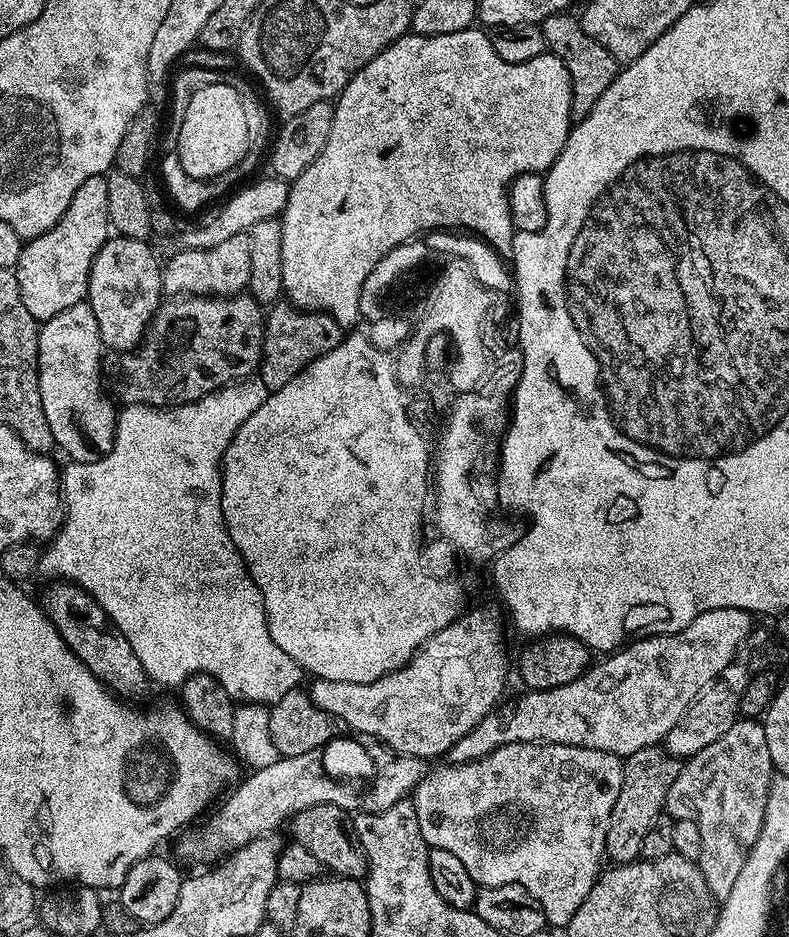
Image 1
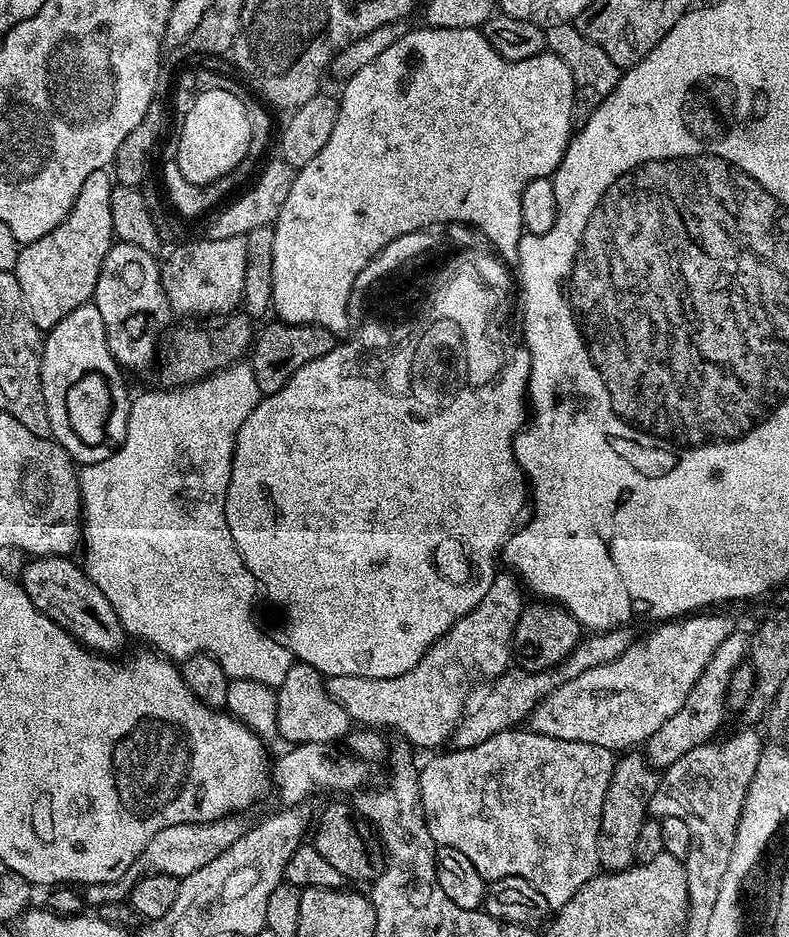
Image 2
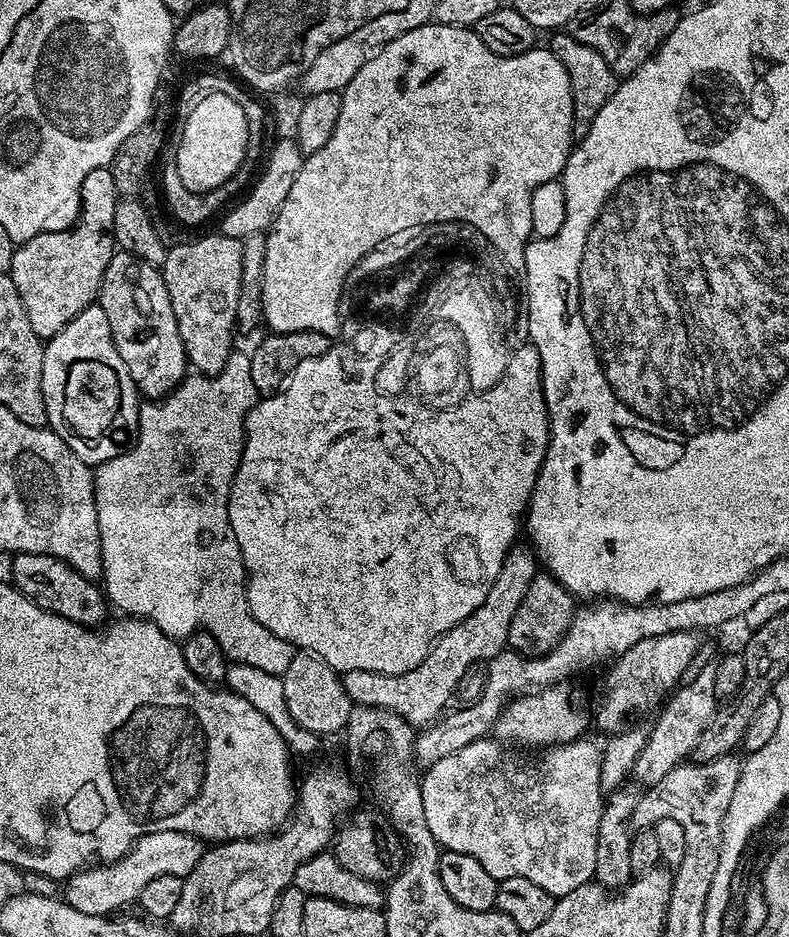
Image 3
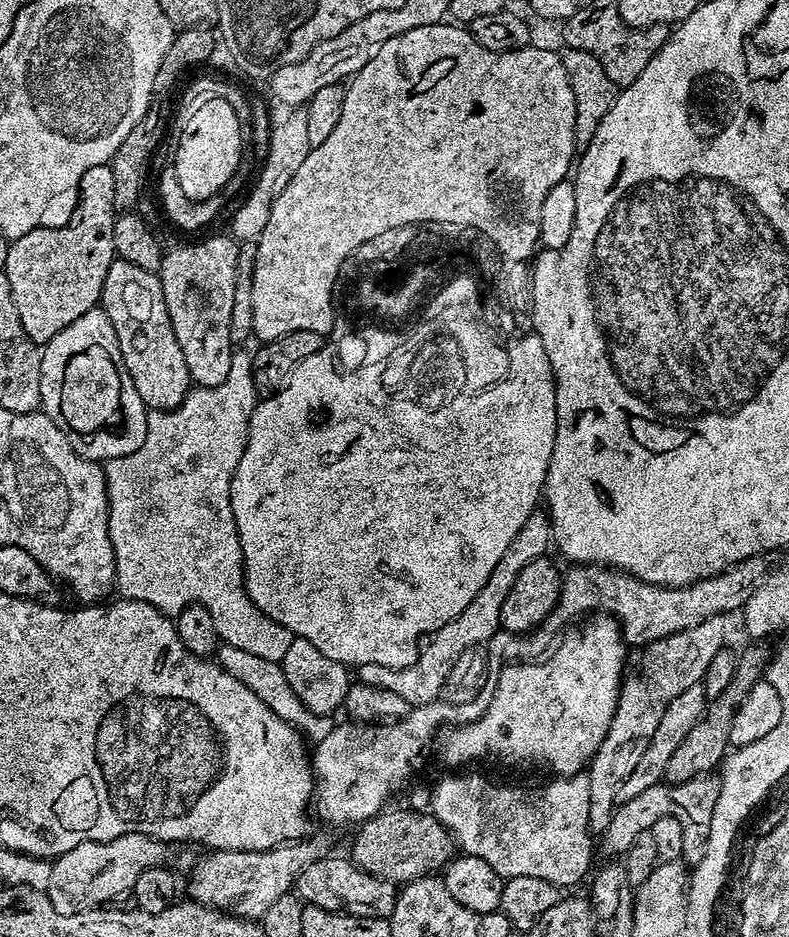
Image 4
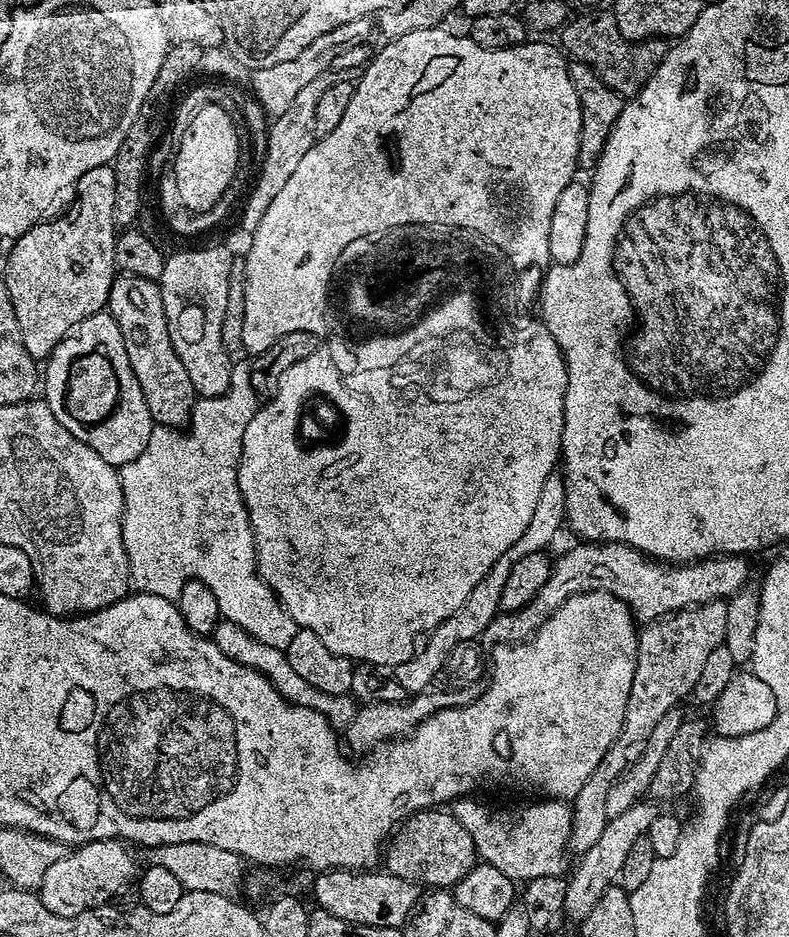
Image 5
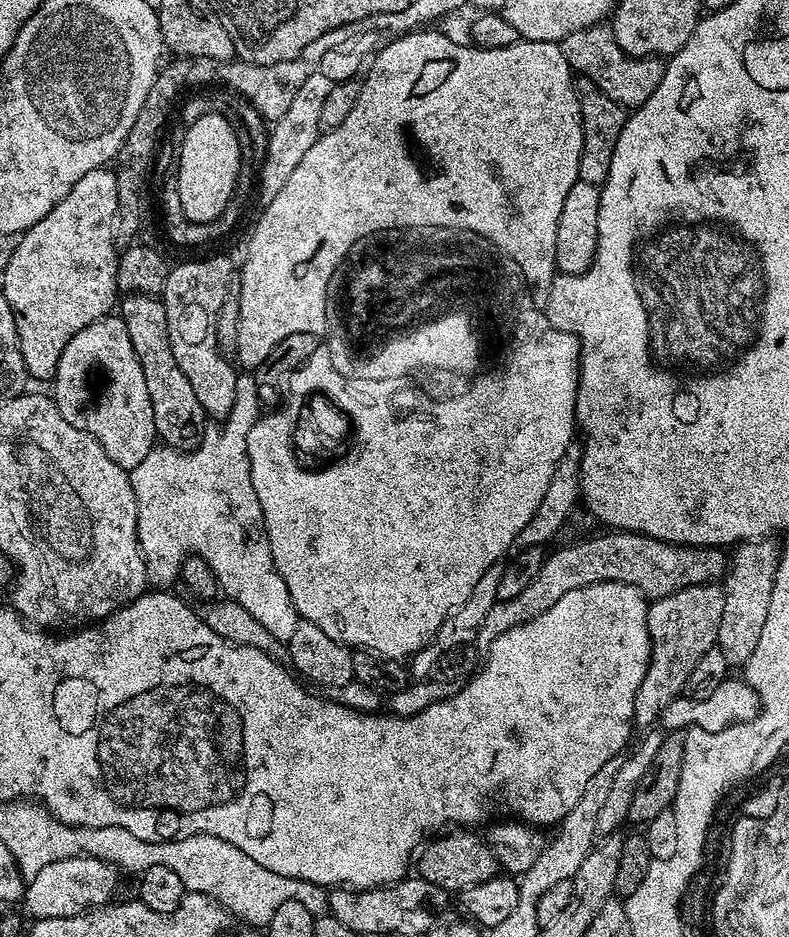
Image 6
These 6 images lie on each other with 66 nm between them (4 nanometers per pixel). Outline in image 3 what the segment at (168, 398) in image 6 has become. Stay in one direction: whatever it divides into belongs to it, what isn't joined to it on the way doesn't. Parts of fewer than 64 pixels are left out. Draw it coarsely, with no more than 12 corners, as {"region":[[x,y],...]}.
{"region":[[113,251],[98,303],[145,401],[189,362],[163,271]]}

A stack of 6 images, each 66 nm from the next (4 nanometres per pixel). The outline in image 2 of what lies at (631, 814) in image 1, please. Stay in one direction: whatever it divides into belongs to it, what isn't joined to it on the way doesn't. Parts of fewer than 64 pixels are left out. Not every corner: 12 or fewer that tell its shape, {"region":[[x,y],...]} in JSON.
{"region":[[643,751],[617,759],[602,802],[598,862],[637,863],[657,769]]}

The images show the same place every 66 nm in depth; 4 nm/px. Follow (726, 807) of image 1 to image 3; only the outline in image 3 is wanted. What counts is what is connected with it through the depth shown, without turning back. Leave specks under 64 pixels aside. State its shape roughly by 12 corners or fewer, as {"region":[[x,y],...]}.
{"region":[[739,755],[683,762],[636,797],[633,829],[674,818],[716,872]]}

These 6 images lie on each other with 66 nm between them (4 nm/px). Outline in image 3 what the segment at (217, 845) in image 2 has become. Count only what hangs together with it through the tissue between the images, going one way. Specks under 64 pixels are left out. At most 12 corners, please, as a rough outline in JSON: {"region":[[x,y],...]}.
{"region":[[158,830],[63,881],[64,903],[112,916],[154,878],[188,876],[205,841]]}

